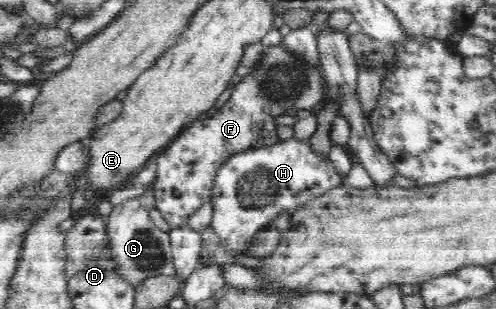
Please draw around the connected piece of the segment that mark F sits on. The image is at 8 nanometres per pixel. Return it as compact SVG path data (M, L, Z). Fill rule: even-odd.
M284 43L266 48L262 53L260 62L256 68L244 75L239 81L235 81L234 87L227 94L219 110L206 119L196 119L187 125L183 132L157 157L157 175L153 180L155 196L155 208L157 208L172 229L182 228L188 225L188 218L206 202L211 201L214 190L216 174L218 170L234 156L248 149L262 149L278 142L277 125L273 124L274 115L288 115L288 112L305 111L317 104L323 104L326 100L326 77L321 67L308 65L304 59L296 56L296 53L286 49Z

